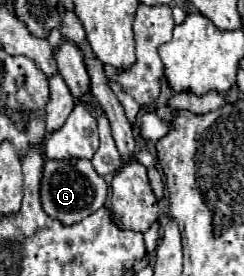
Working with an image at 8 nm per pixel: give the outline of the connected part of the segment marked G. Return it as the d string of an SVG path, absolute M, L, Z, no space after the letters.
M87 159L73 161L45 161L43 177L41 177L41 205L47 215L59 219L63 225L81 223L85 217L95 213L105 205L107 199L107 183L93 169Z

